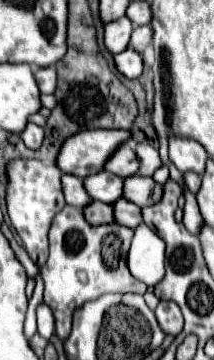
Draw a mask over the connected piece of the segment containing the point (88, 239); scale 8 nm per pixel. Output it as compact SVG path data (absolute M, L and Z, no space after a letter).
M65 206L53 220L49 232L49 258L41 268L45 282L45 302L55 312L55 334L63 342L71 334L73 312L89 300L97 300L109 292L137 292L145 294L147 286L135 280L127 268L127 250L133 230L117 222L91 226L83 218L83 210Z

